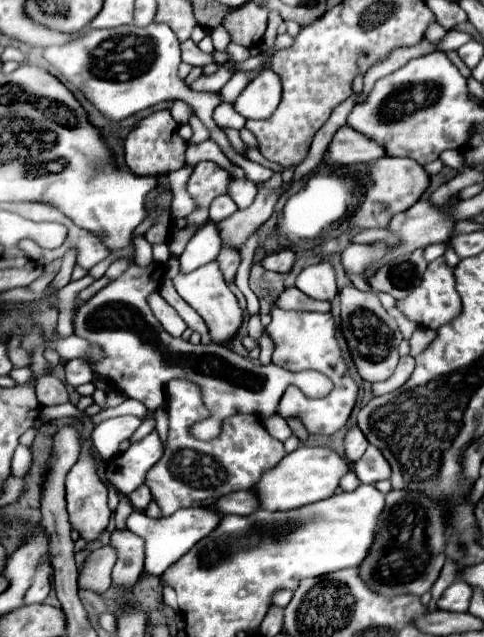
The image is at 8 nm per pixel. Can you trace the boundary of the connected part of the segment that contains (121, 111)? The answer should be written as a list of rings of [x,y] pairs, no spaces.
[[[151,23],[147,27],[135,27],[135,25],[123,25],[123,27],[113,27],[113,29],[91,29],[87,27],[81,31],[71,43],[59,45],[59,47],[49,47],[45,51],[45,59],[55,65],[67,81],[75,83],[83,95],[109,119],[121,121],[141,109],[153,107],[161,101],[181,100],[190,105],[197,117],[205,123],[209,129],[210,139],[213,139],[221,151],[245,171],[245,179],[253,183],[263,183],[269,181],[273,175],[271,169],[247,159],[245,155],[237,153],[233,145],[227,141],[225,133],[215,125],[211,119],[213,109],[223,103],[221,93],[197,93],[185,85],[185,81],[179,77],[179,63],[181,63],[181,53],[179,53],[179,39],[171,31],[169,25],[159,25]]]

